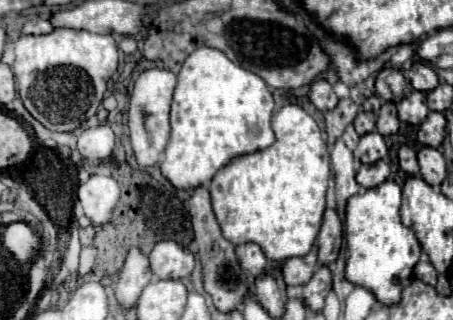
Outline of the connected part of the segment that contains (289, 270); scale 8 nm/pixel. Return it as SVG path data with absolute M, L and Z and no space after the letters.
M316 246L304 258L288 258L282 266L282 276L286 286L300 286L306 284L312 274L316 272Z

